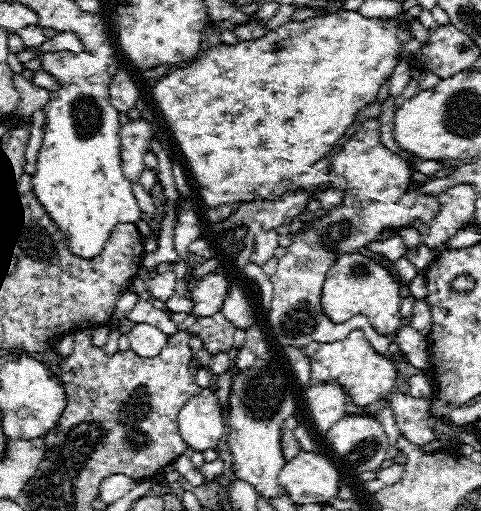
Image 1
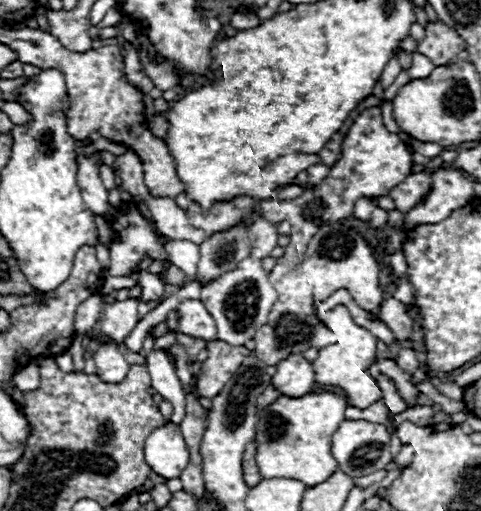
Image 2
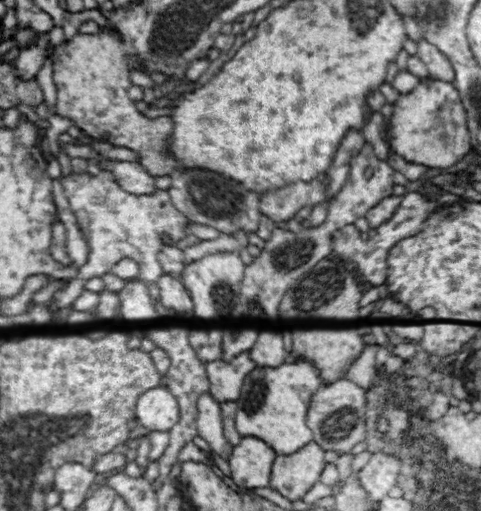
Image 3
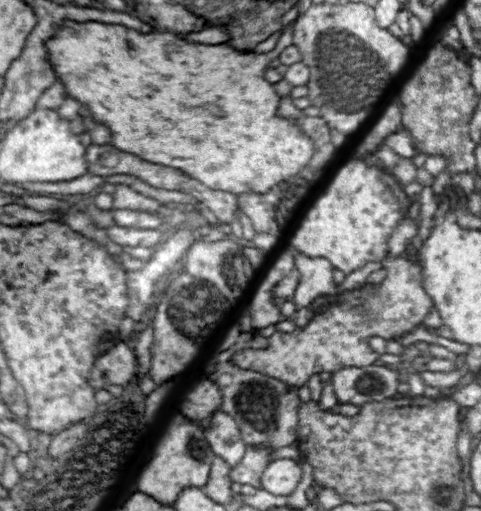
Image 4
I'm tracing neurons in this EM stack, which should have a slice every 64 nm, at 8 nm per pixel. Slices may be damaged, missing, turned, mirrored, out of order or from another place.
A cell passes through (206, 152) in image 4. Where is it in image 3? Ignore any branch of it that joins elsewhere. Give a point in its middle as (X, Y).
(280, 103)

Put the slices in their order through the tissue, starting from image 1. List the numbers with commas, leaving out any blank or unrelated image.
1, 2, 3, 4

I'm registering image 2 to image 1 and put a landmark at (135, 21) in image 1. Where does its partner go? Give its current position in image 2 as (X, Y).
(150, 39)

